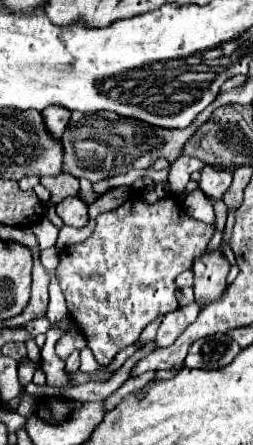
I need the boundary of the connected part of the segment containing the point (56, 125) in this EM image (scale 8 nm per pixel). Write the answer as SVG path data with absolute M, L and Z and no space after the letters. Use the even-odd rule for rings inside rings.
M50 106L46 110L42 110L42 116L44 116L44 122L48 126L48 130L60 138L60 134L64 132L66 124L68 124L68 118L70 118L70 110L66 110L64 106Z

